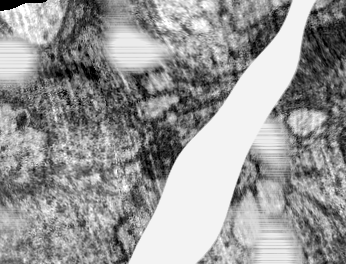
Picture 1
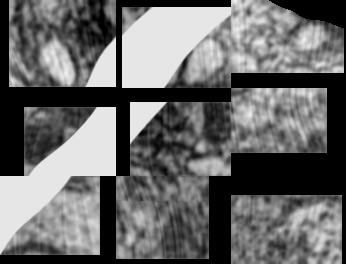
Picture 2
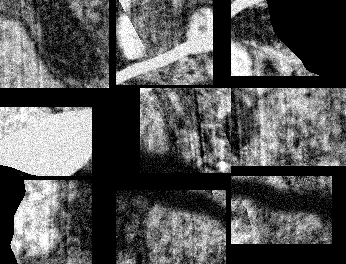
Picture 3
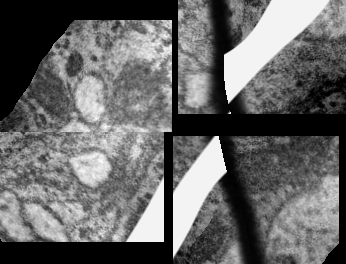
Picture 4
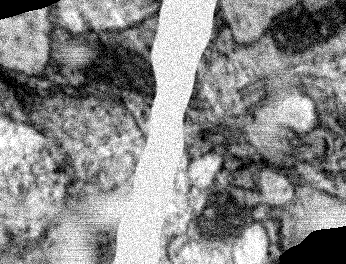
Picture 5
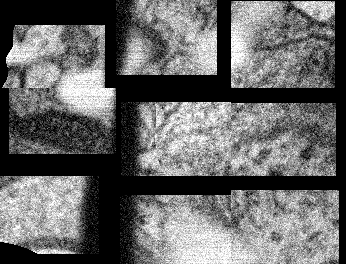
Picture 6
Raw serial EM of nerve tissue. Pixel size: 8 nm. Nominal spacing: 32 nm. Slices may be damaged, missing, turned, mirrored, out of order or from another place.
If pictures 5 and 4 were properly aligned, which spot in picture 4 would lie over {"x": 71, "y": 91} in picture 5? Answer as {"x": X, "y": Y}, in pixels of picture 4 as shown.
{"x": 330, "y": 87}

